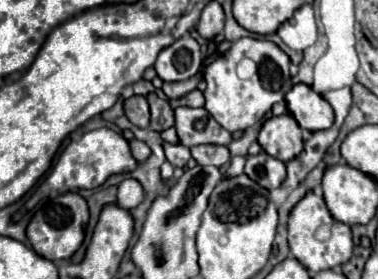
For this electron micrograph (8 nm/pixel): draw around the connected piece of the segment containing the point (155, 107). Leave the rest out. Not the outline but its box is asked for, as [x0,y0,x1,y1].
[147,92,175,132]

